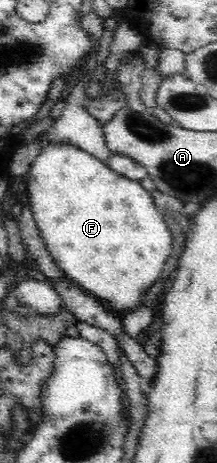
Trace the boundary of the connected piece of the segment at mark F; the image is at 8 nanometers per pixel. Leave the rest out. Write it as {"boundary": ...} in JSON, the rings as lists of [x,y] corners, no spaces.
{"boundary":[[[67,144],[43,147],[31,163],[25,181],[33,217],[59,270],[75,284],[91,291],[101,304],[117,316],[123,317],[138,309],[171,258],[174,241],[153,196],[142,183],[115,173],[107,163]]]}

